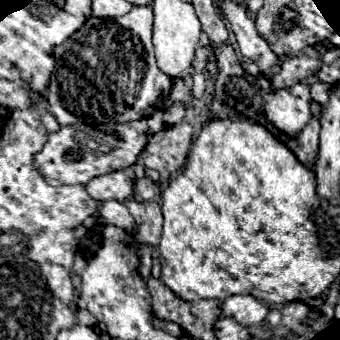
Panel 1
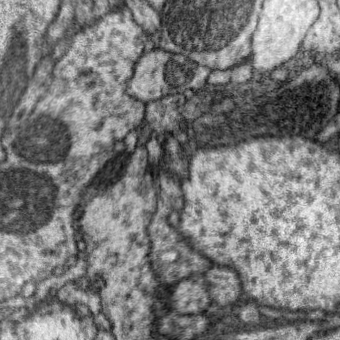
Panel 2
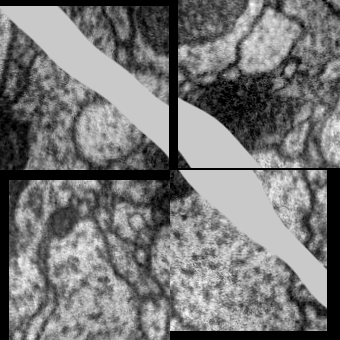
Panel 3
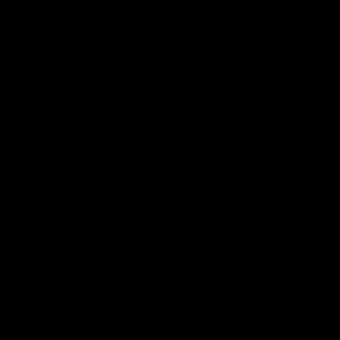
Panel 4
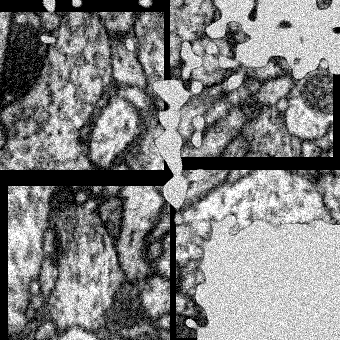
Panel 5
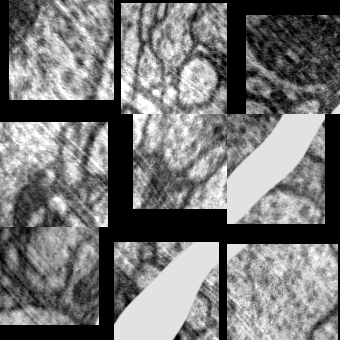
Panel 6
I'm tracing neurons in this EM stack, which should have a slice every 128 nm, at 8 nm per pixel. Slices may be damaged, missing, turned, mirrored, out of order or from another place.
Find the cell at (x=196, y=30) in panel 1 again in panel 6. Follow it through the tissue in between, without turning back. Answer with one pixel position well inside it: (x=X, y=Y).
(x=195, y=82)

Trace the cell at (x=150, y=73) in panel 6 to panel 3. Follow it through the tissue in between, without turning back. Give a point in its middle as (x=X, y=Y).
(x=120, y=17)

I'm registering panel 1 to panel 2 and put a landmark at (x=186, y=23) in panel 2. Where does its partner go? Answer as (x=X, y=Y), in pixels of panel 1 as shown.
(x=82, y=91)

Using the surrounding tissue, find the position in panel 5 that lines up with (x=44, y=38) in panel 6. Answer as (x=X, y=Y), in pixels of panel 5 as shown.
(x=55, y=79)

